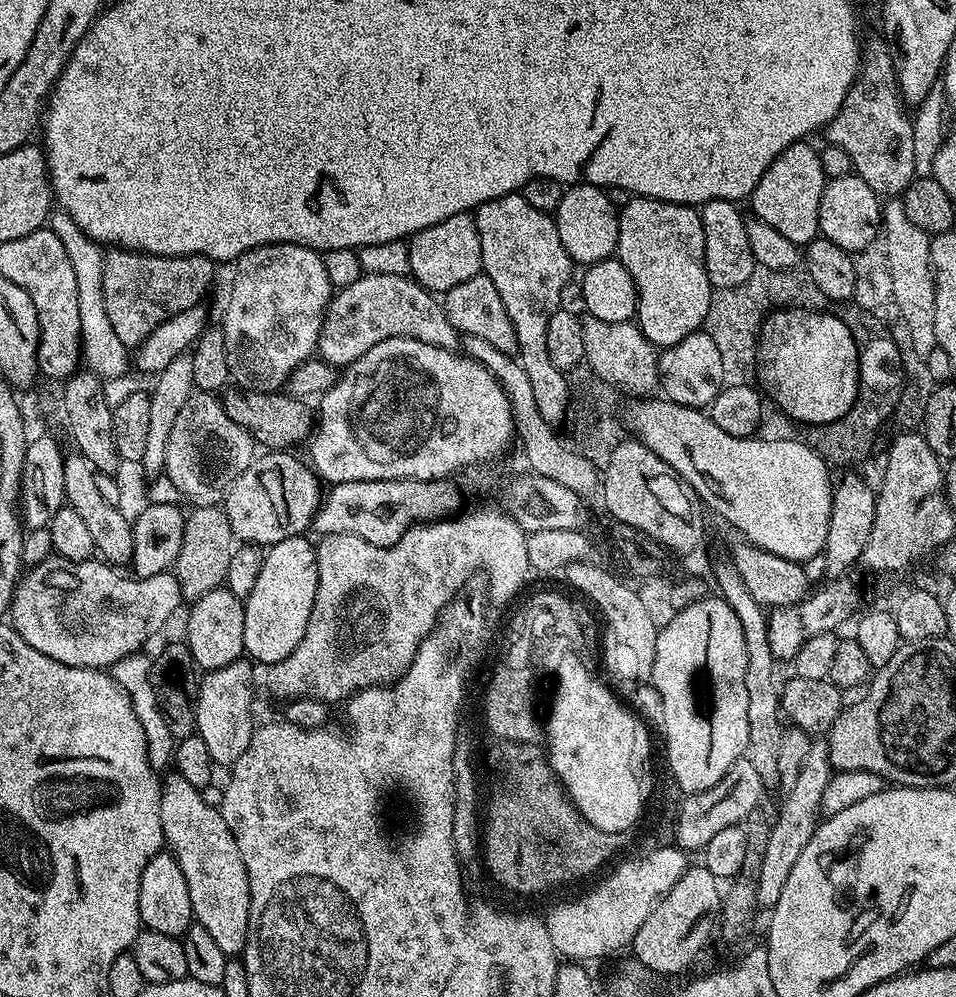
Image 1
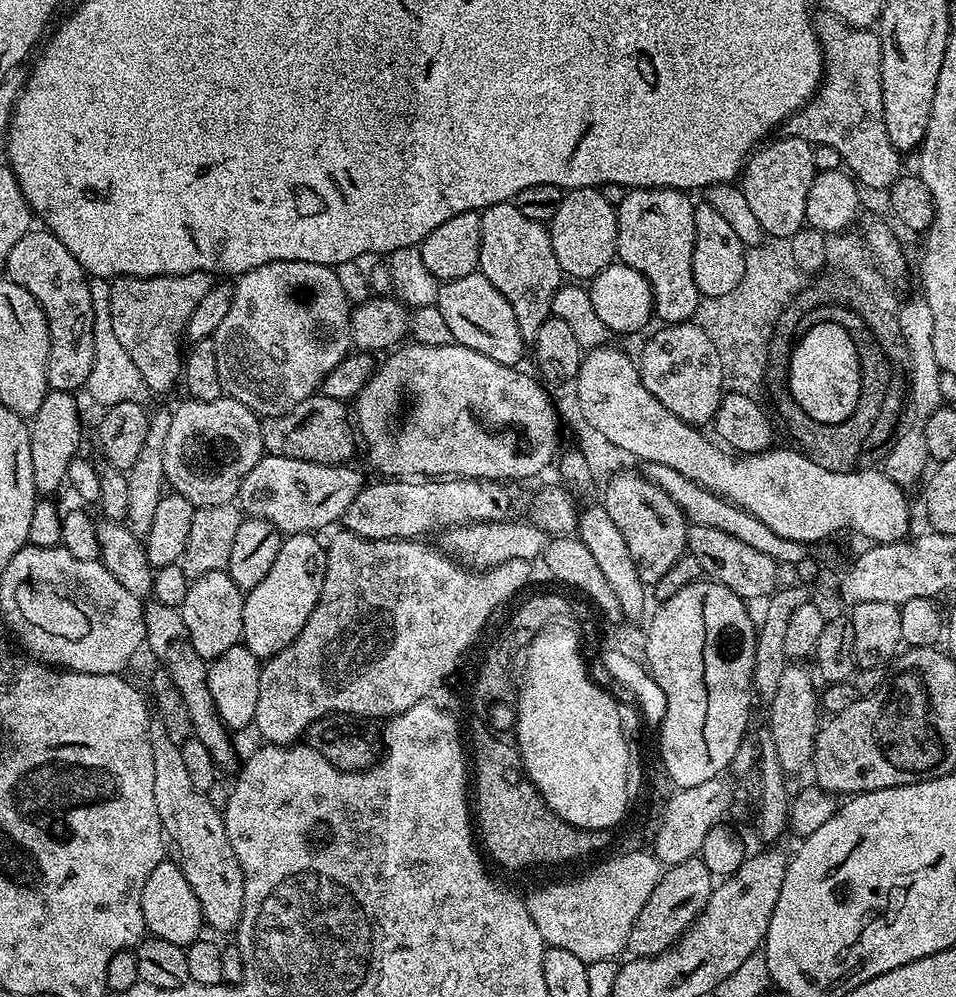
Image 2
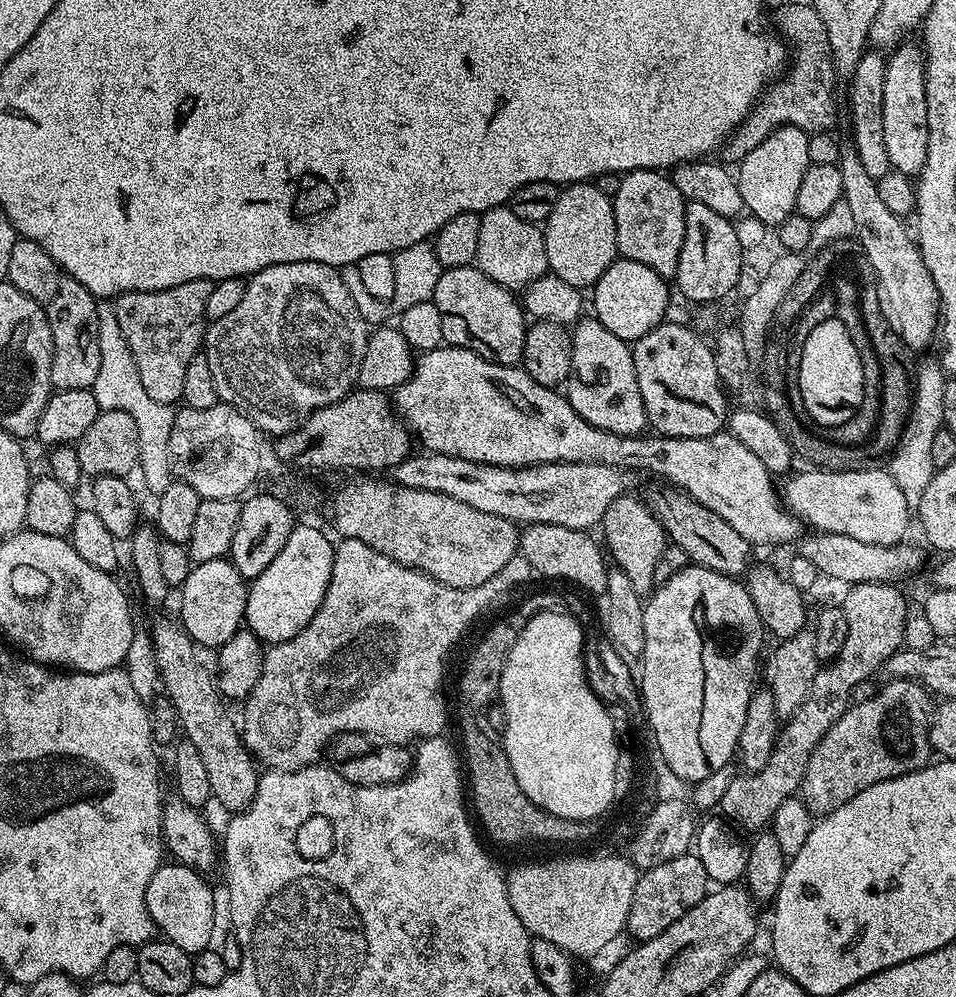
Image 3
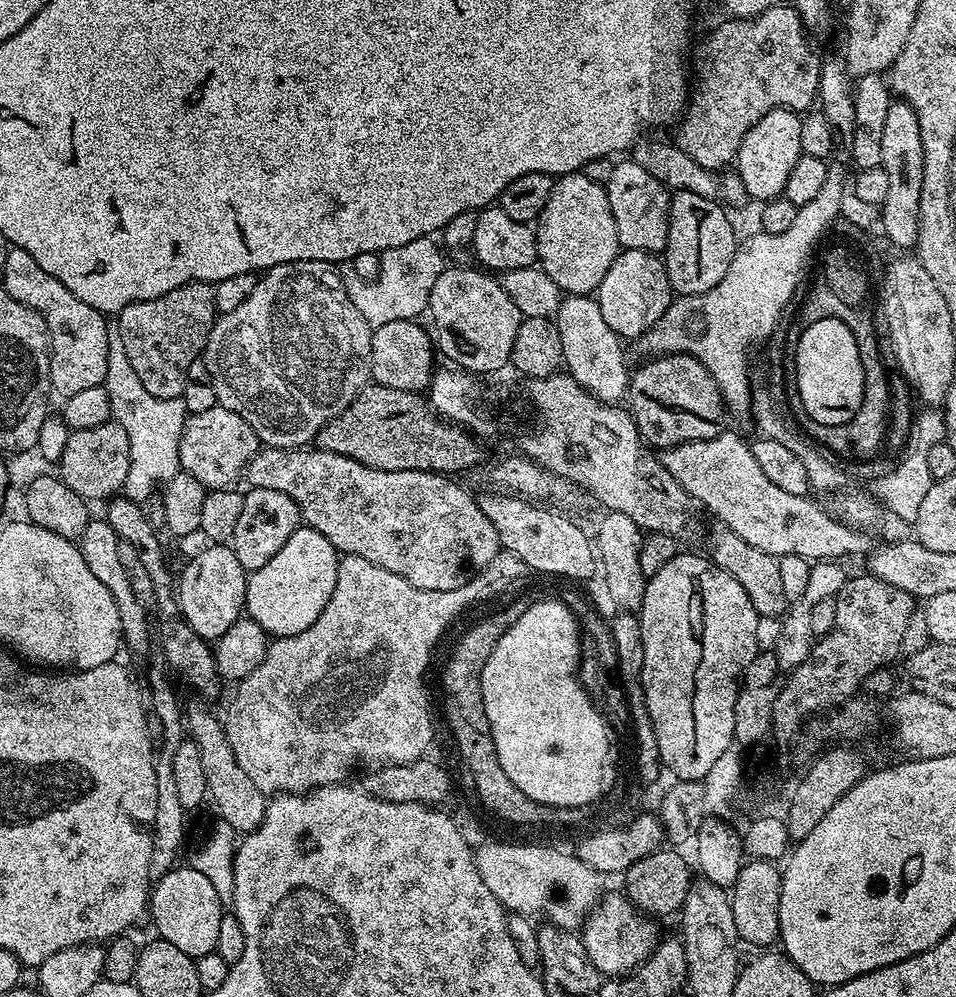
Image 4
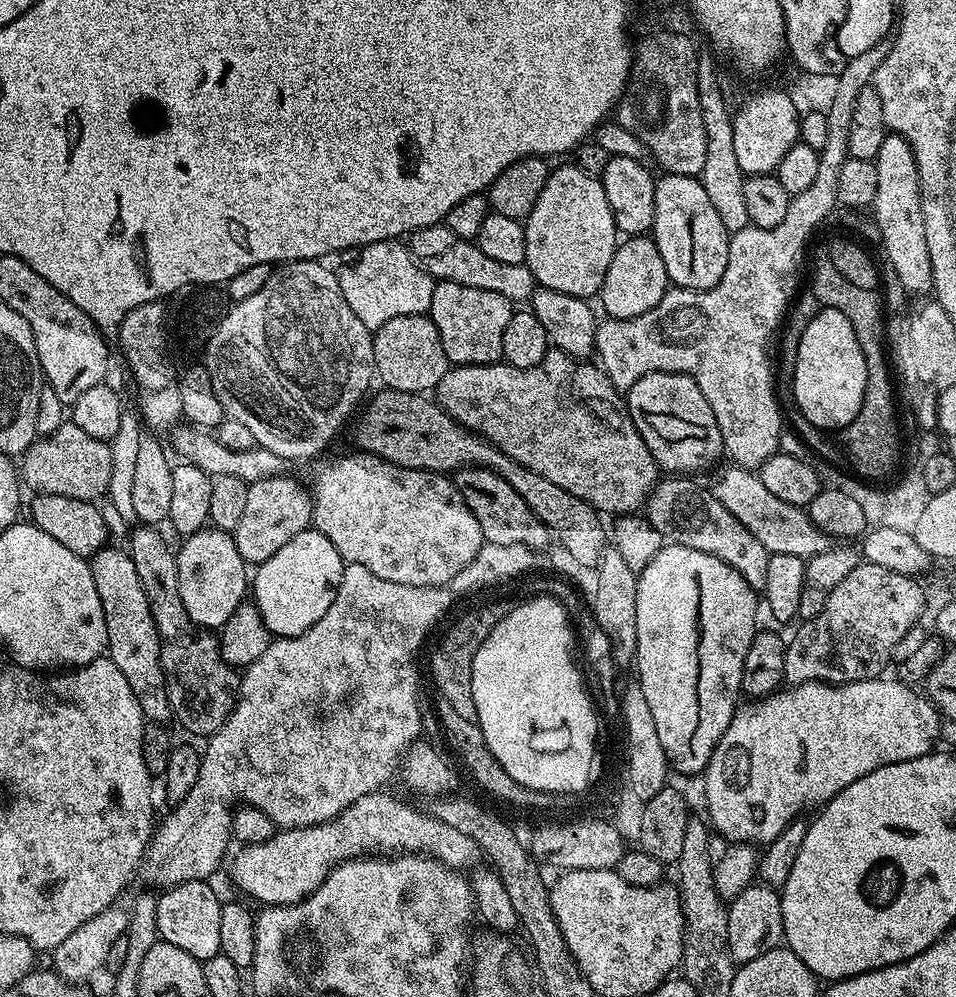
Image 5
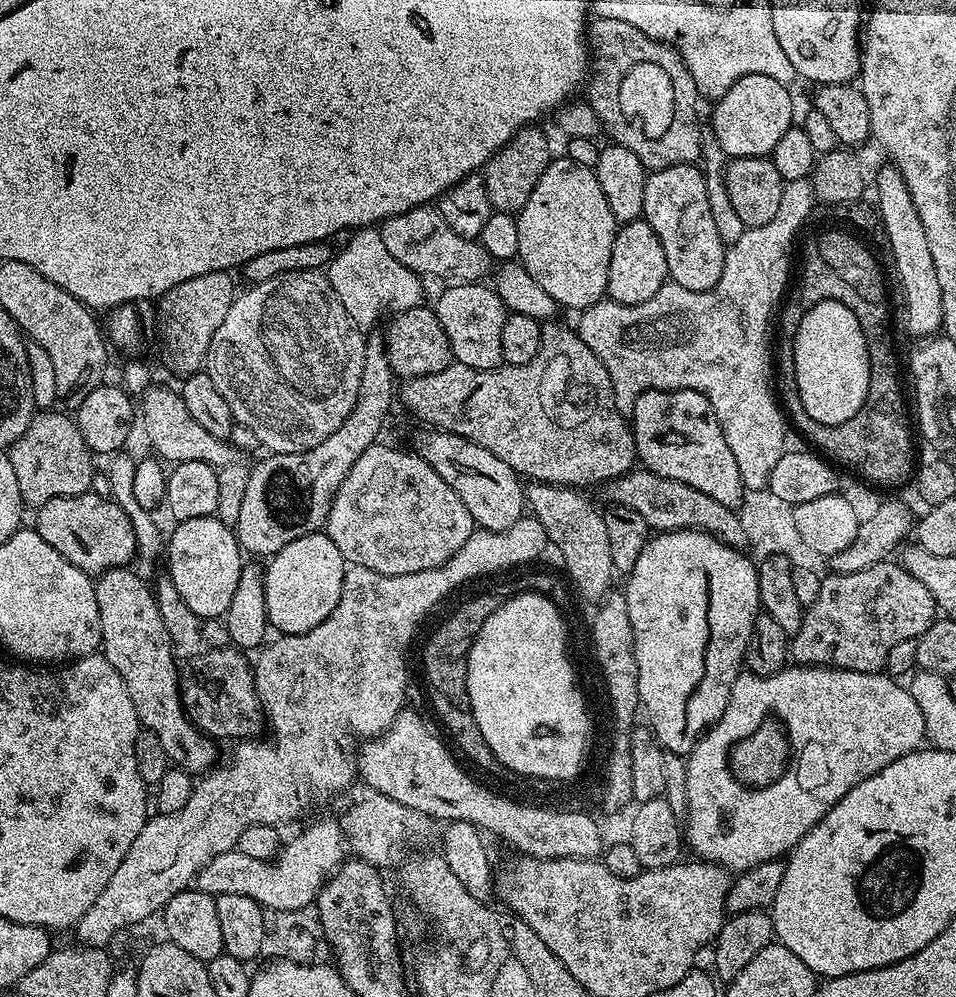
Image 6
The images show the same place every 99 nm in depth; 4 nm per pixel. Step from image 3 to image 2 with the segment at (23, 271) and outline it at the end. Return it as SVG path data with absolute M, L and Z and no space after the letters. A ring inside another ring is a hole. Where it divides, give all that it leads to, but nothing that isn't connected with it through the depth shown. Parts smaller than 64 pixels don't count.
M30 230L10 250L6 265L7 279L22 286L39 302L50 330L50 358L48 359L48 386L53 392L79 393L87 385L90 370L94 366L94 302L90 294L90 277L83 266L58 242L58 238L47 230Z

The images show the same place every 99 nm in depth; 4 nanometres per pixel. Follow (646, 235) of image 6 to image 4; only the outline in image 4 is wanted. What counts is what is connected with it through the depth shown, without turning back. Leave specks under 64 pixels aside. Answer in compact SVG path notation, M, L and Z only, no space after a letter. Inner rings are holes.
M626 248L614 258L610 270L606 270L606 278L602 278L602 282L596 287L594 298L598 302L598 310L602 310L602 319L606 321L606 326L610 326L610 330L614 330L614 334L625 341L635 341L643 336L646 330L650 330L650 326L654 326L654 322L658 322L662 314L666 314L674 299L674 293L664 269L664 261L657 253Z

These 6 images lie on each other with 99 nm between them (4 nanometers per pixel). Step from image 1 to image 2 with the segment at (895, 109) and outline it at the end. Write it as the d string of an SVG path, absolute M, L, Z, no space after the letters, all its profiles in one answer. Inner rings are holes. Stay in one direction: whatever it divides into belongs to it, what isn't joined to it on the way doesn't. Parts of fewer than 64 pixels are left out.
M819 9L813 17L813 28L820 38L820 48L824 51L824 75L815 96L805 108L795 112L789 120L784 121L782 132L785 136L800 136L809 144L829 143L828 108L834 108L834 137L832 143L838 150L843 167L865 189L891 189L892 183L902 175L900 160L902 153L890 142L890 134L886 132L886 114L882 110L882 46L880 37L872 28L854 28L842 22L836 14Z

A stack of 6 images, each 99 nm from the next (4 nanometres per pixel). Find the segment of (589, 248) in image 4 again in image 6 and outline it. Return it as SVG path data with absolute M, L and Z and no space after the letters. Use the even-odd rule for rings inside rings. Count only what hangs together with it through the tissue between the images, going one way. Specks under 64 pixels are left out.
M567 158L553 159L538 186L516 216L518 263L561 308L583 310L605 299L610 274L610 250L618 222L598 186L595 171Z

